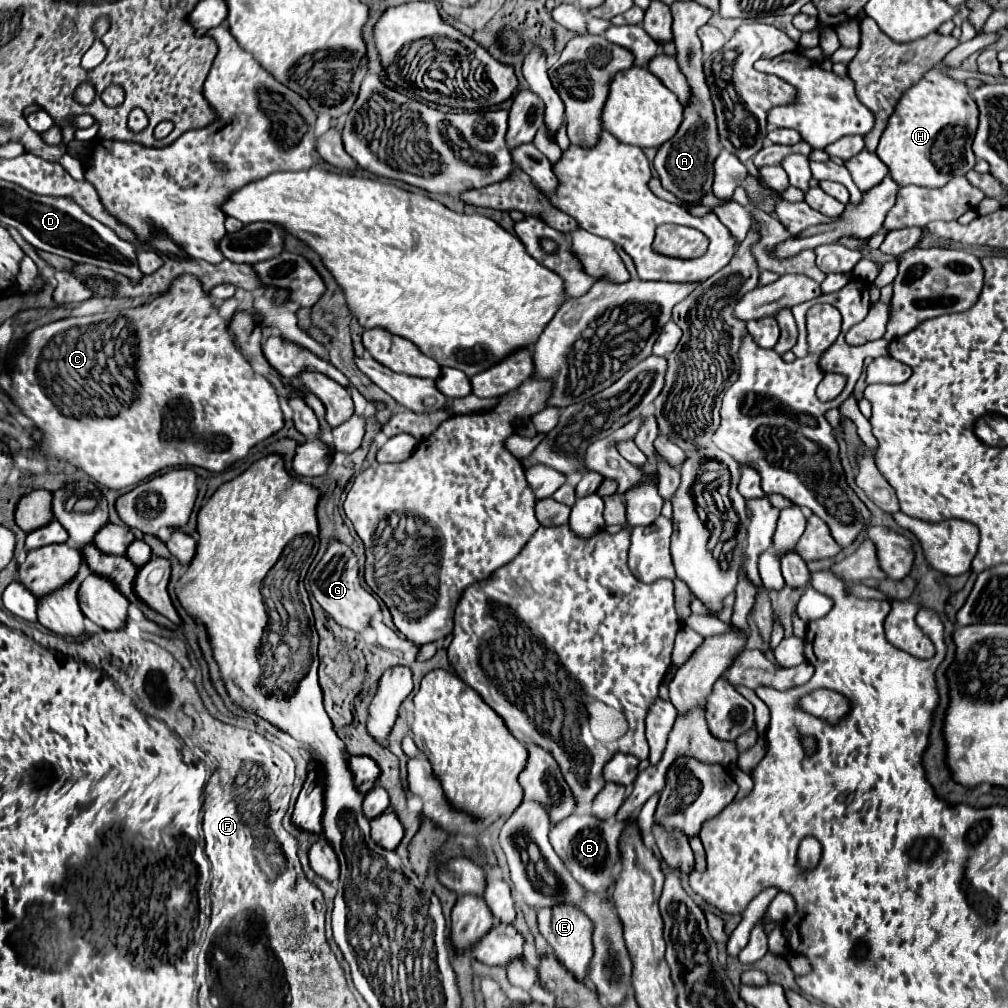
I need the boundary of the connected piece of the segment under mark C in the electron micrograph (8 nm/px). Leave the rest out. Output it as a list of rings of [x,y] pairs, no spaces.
[[[181,274],[175,278],[167,292],[159,294],[147,304],[141,304],[137,308],[125,308],[125,310],[111,310],[101,312],[93,316],[79,316],[79,318],[65,318],[51,322],[47,326],[41,326],[29,334],[25,340],[25,348],[21,356],[15,360],[15,368],[11,372],[13,388],[9,392],[9,398],[17,404],[17,408],[33,420],[33,424],[43,432],[43,438],[47,442],[49,452],[35,452],[35,446],[29,450],[31,458],[45,460],[47,454],[59,456],[63,462],[73,464],[75,468],[83,470],[87,476],[91,476],[95,482],[107,486],[107,488],[133,488],[139,482],[143,482],[147,476],[173,466],[197,466],[205,468],[209,472],[223,472],[237,460],[243,460],[247,452],[259,444],[261,440],[269,438],[271,434],[279,432],[283,428],[283,412],[279,406],[279,398],[271,382],[257,374],[251,364],[241,356],[241,352],[235,346],[235,338],[231,336],[227,328],[227,320],[219,316],[219,310],[211,296],[203,290],[201,282],[193,274]]]

